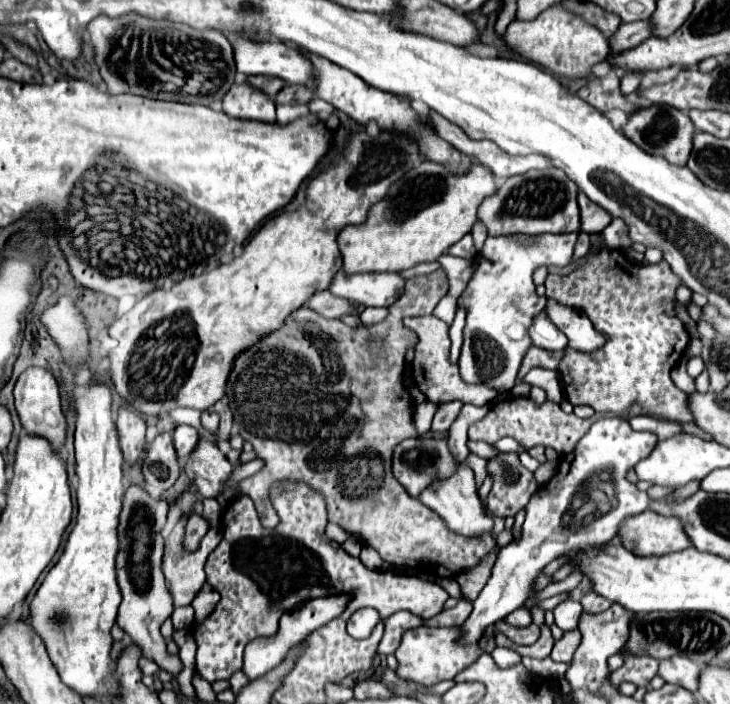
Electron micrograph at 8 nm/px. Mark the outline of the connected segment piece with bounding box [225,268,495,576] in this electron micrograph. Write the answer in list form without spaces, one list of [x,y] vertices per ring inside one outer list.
[[[441,268],[429,276],[409,278],[405,280],[403,294],[389,306],[387,318],[369,328],[365,328],[365,324],[349,328],[341,320],[327,320],[303,306],[291,312],[279,330],[269,332],[255,346],[243,350],[235,358],[227,378],[225,396],[229,398],[229,408],[239,434],[243,440],[253,444],[257,458],[265,462],[255,476],[239,484],[239,490],[253,498],[265,528],[275,528],[279,524],[279,516],[267,498],[267,488],[277,478],[297,478],[321,490],[327,500],[329,522],[375,548],[387,564],[435,568],[439,576],[453,576],[465,568],[473,568],[495,548],[493,536],[485,536],[485,540],[463,540],[461,536],[453,536],[431,508],[413,500],[405,488],[397,484],[391,472],[395,446],[407,438],[417,438],[413,424],[413,398],[403,384],[405,354],[417,344],[417,334],[405,328],[403,318],[411,311],[431,315],[447,290],[447,274]]]

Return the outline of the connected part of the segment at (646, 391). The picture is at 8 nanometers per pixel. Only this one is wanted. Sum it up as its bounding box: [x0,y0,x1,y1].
[545,236,693,422]

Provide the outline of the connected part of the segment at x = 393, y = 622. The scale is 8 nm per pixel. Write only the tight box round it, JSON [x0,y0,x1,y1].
[379,612,421,656]

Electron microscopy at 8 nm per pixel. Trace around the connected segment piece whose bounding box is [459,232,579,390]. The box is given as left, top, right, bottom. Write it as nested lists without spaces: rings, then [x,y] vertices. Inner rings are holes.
[[[579,232],[537,236],[537,248],[521,248],[509,236],[487,238],[483,250],[477,254],[477,268],[459,298],[459,306],[467,310],[467,324],[463,330],[463,348],[459,356],[461,378],[469,384],[489,384],[497,390],[511,390],[525,352],[531,346],[529,326],[547,298],[537,298],[533,272],[539,266],[567,266],[571,264]]]

